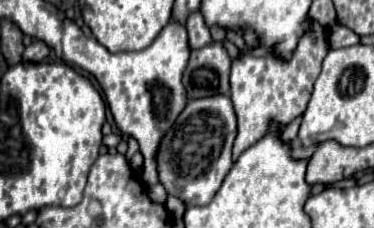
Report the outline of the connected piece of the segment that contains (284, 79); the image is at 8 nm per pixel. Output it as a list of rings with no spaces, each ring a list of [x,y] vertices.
[[[311,21],[309,31],[299,39],[289,59],[281,59],[279,55],[273,55],[269,59],[255,59],[251,53],[239,51],[239,55],[231,63],[231,101],[235,105],[239,129],[237,141],[233,145],[235,159],[267,133],[273,119],[279,121],[281,127],[287,127],[297,115],[305,111],[327,51],[327,31],[317,21]]]

